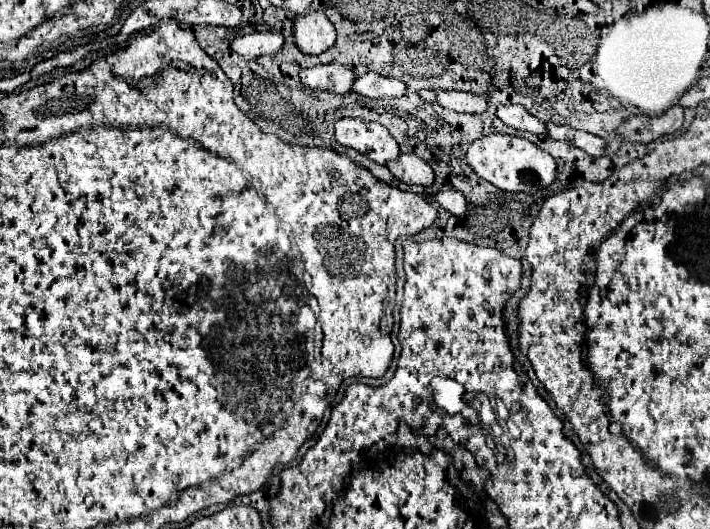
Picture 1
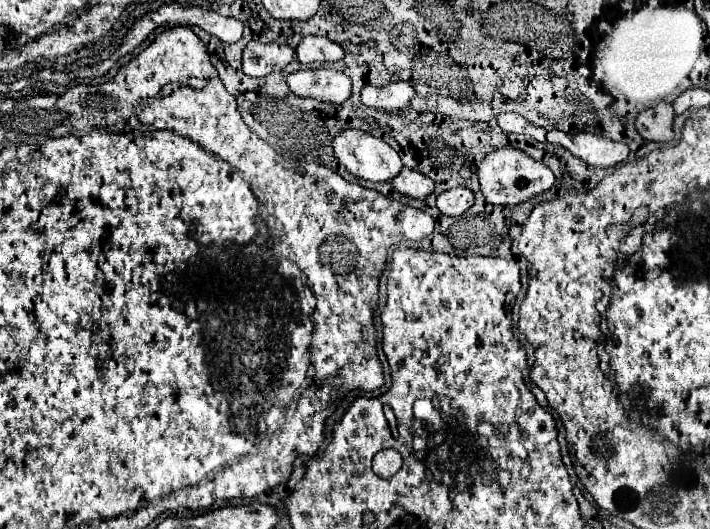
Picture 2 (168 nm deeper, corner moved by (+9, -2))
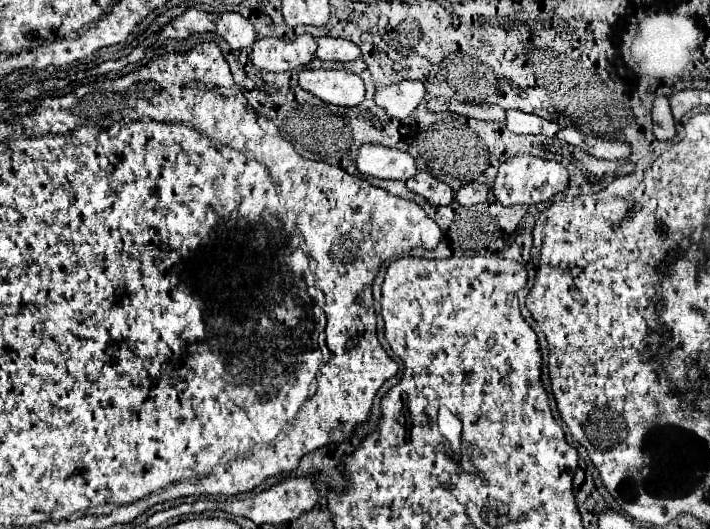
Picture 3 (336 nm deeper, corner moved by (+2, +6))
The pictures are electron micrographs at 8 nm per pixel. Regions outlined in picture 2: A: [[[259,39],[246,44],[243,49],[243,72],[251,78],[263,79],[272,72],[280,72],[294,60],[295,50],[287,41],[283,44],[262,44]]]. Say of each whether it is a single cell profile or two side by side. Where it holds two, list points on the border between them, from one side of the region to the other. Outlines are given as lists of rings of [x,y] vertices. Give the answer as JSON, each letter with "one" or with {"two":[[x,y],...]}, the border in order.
{"A":"one"}

